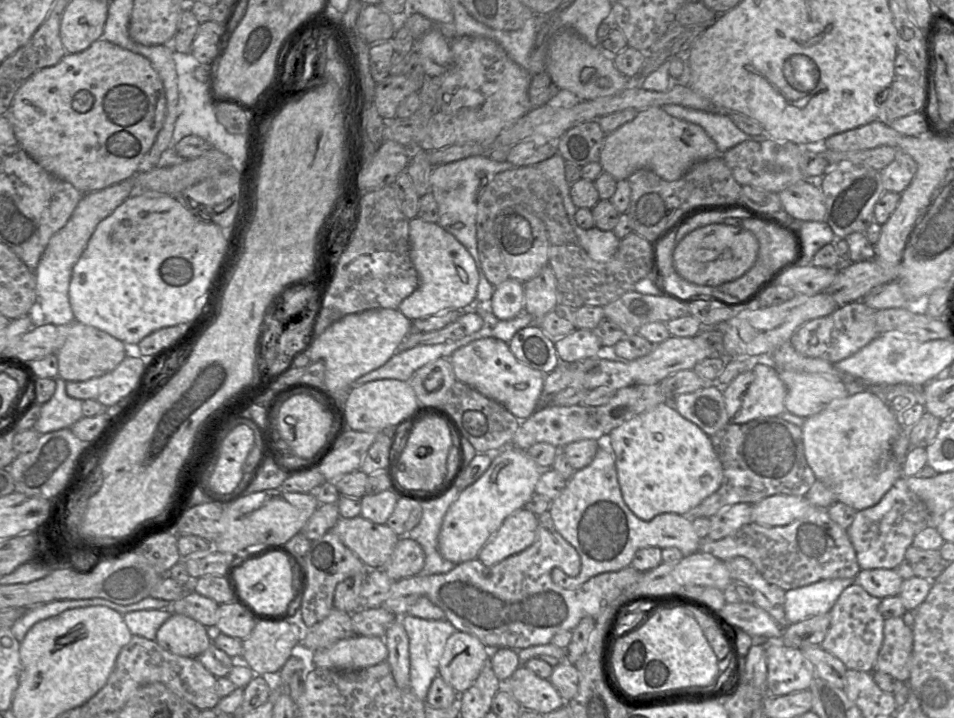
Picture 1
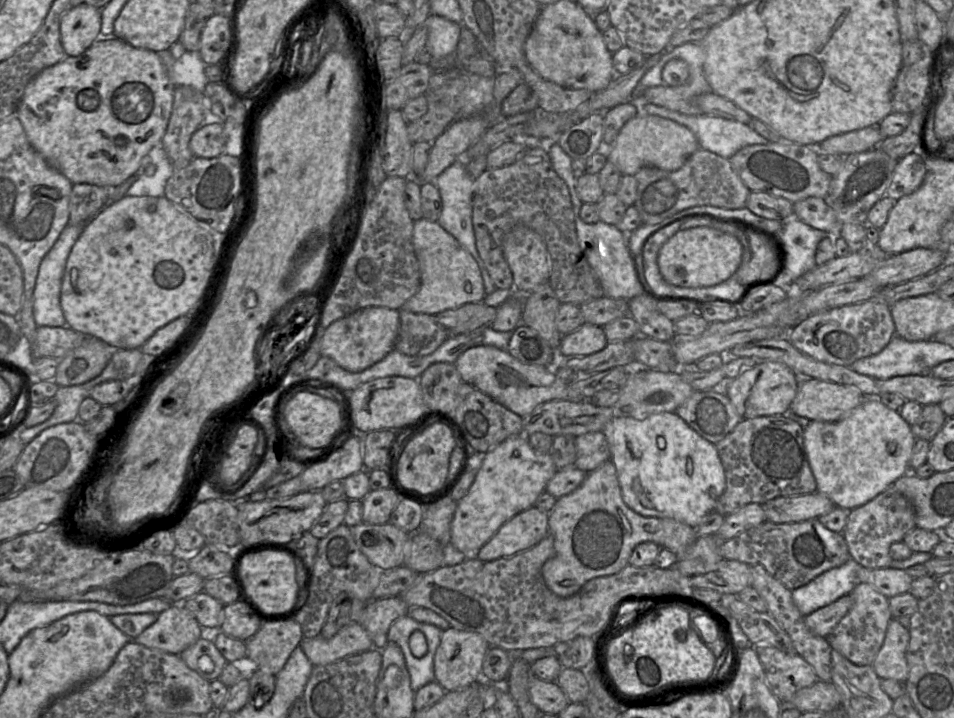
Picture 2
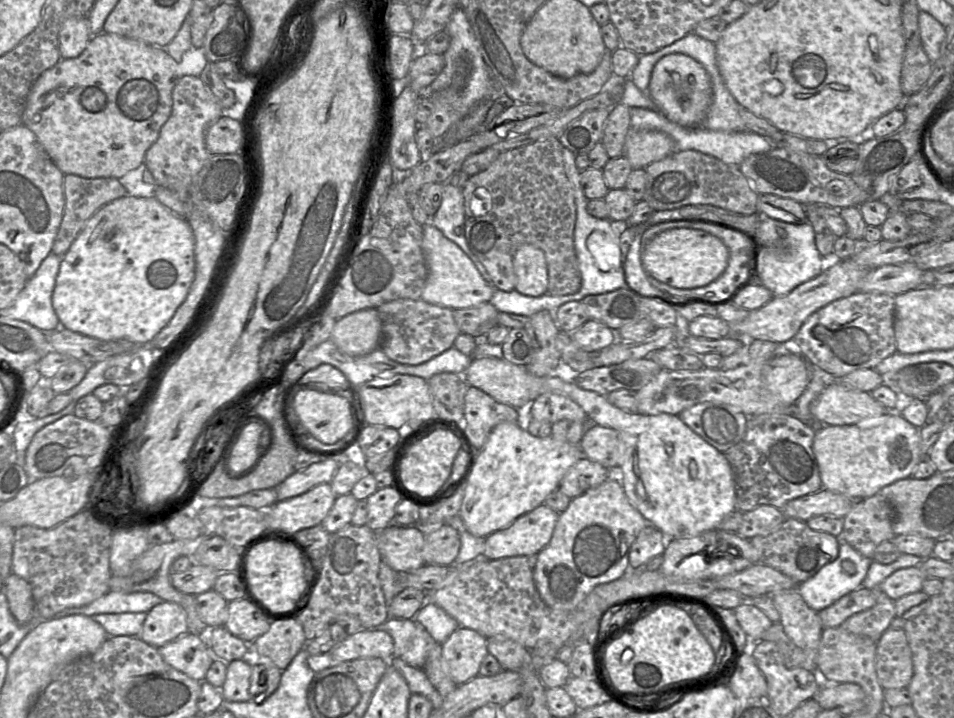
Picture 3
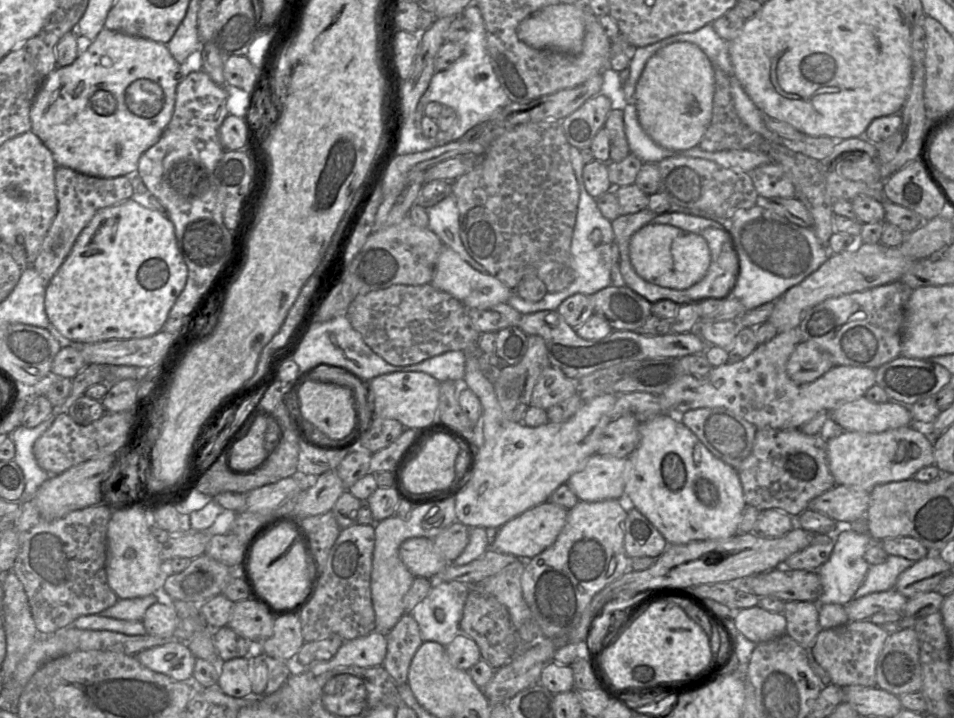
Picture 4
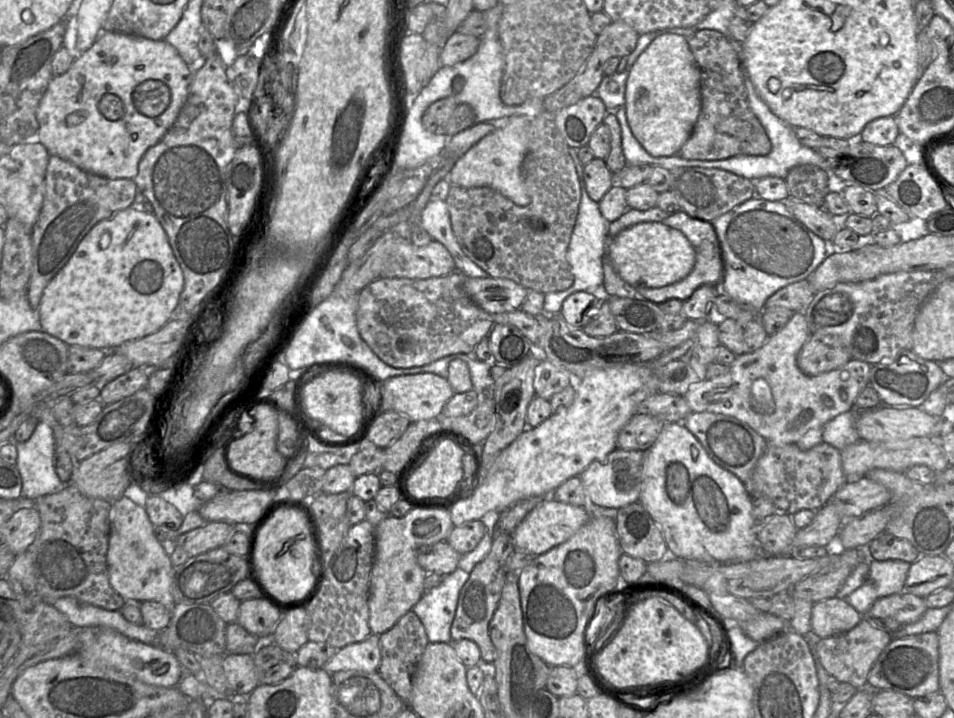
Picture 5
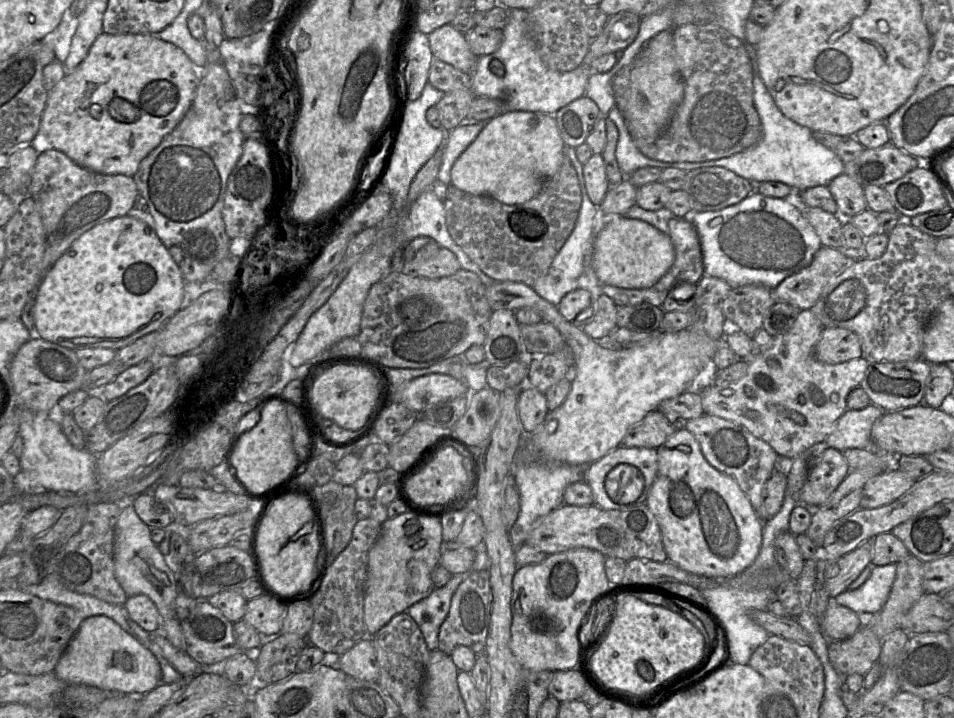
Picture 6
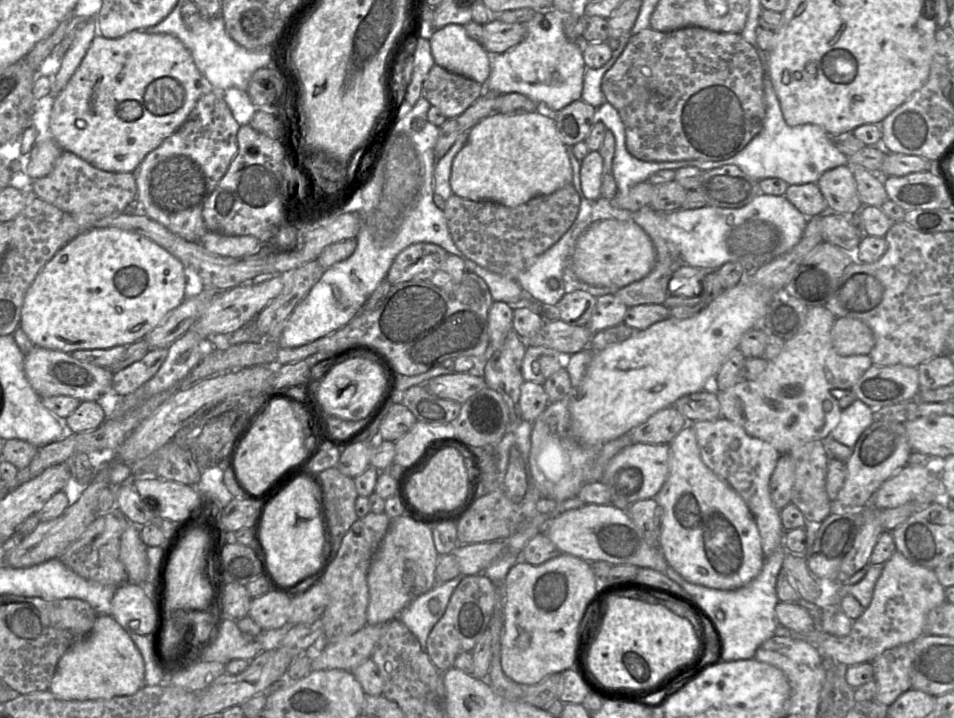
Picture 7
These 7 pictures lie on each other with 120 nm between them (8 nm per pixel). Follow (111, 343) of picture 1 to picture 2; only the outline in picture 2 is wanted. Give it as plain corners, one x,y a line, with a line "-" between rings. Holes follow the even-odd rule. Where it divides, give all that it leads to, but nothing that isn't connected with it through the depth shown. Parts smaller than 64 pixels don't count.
85,337
78,347
71,350
62,359
57,359
57,360
59,360
59,363
58,363
56,375
53,379
53,381
58,386
73,386
73,385
79,385
79,384
85,383
85,382
95,378
103,371
103,369
109,362
109,360
112,357
115,350
131,350
131,349
114,349
111,346
109,346
107,343
105,343
104,341
100,340
99,338

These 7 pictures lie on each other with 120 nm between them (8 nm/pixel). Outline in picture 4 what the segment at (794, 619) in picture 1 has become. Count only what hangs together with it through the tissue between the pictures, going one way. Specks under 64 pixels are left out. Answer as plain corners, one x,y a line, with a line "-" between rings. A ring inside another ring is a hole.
840,525
839,534
829,559
817,570
822,584
822,593
818,601
814,603
845,605
854,598
869,570
870,565
864,559
864,554
873,541
867,533
841,530

